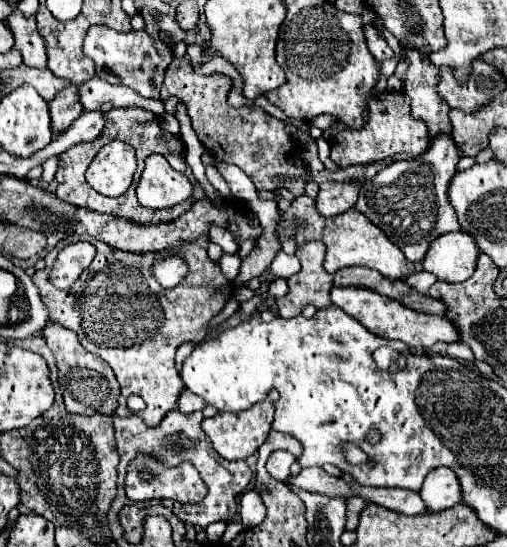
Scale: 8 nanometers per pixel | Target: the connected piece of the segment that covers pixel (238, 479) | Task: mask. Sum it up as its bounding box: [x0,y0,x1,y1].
[113,409,251,527]

